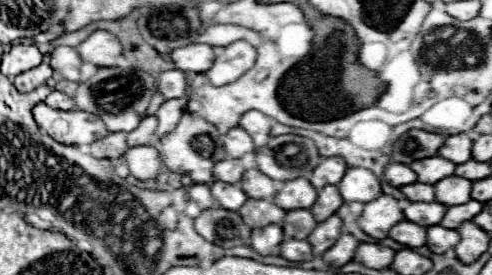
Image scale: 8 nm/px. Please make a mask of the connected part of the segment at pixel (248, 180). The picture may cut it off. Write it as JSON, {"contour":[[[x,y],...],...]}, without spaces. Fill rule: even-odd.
{"contour":[[[249,169],[243,173],[239,187],[255,199],[273,199],[277,193],[277,181],[263,175],[259,169]]]}

